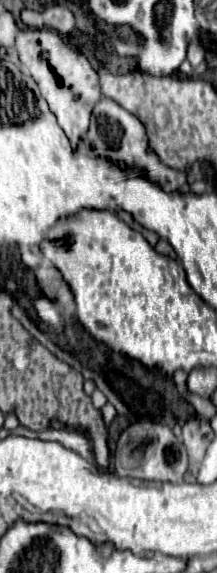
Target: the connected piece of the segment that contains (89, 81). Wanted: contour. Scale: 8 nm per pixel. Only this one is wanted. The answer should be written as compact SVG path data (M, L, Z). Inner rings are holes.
M20 30L16 36L16 50L20 54L20 62L30 70L32 78L40 86L42 96L50 104L50 110L56 114L58 124L68 134L72 142L76 142L86 130L90 122L90 112L94 104L100 100L98 74L90 66L90 62L70 46L62 42L58 32L54 30Z

